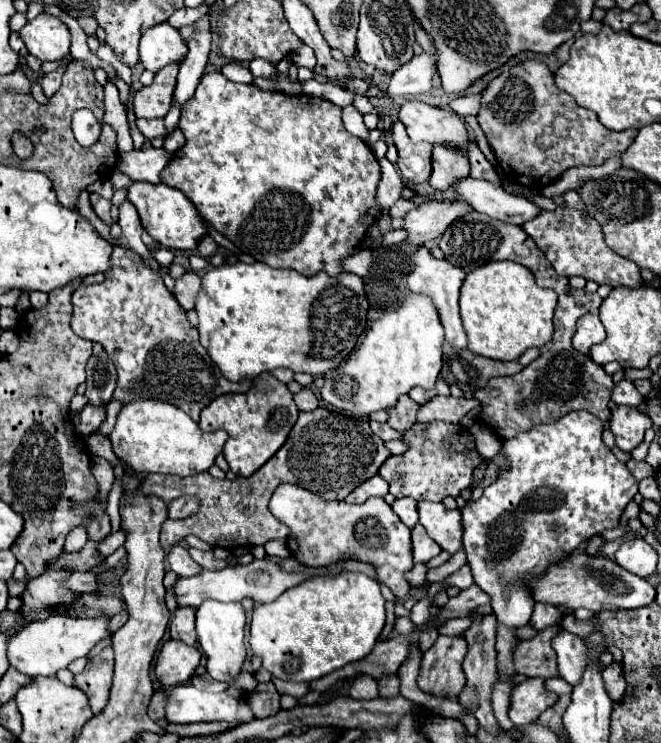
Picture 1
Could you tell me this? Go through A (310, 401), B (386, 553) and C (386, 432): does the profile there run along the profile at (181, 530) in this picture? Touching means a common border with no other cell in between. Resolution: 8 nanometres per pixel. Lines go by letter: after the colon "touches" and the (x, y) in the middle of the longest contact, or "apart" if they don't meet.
A: touches (309, 411)
B: touches (303, 489)
C: touches (374, 432)

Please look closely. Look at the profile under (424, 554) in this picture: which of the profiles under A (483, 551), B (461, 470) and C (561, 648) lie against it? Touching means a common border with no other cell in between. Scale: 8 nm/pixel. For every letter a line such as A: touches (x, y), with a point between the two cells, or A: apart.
A: apart
B: apart
C: apart

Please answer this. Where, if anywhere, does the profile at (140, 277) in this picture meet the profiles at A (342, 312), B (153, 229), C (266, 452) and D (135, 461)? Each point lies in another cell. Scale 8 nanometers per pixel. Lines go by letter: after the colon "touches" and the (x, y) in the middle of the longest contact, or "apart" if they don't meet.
A: touches (216, 364)
B: apart
C: touches (223, 394)
D: touches (164, 402)

